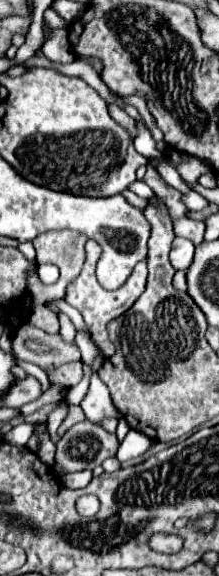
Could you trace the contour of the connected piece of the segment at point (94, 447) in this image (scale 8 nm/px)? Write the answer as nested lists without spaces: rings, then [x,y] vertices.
[[[81,421],[59,439],[53,471],[63,477],[73,471],[95,469],[107,457],[113,457],[117,447],[119,443],[113,433],[107,433],[101,425]]]

